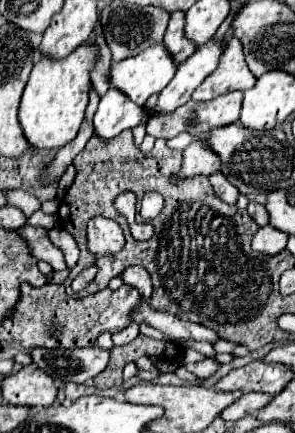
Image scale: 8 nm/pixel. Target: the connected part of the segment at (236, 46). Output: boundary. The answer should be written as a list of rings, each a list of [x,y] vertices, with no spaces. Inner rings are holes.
[[[232,37],[222,55],[220,55],[220,63],[216,67],[214,73],[210,73],[200,87],[196,87],[196,91],[192,93],[194,101],[210,101],[218,95],[230,93],[230,91],[246,91],[256,83],[256,77],[250,73],[246,61],[244,61],[244,53],[242,53],[242,45],[236,37]]]

